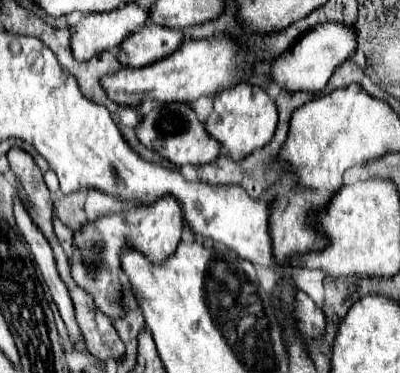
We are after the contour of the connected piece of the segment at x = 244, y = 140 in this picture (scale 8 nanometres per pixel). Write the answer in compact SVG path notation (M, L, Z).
M239 83L237 87L231 87L229 91L221 91L221 95L215 95L213 113L205 121L207 135L215 139L233 161L241 161L253 151L265 147L271 141L275 129L277 129L277 107L273 99L265 93L265 89L247 83Z

